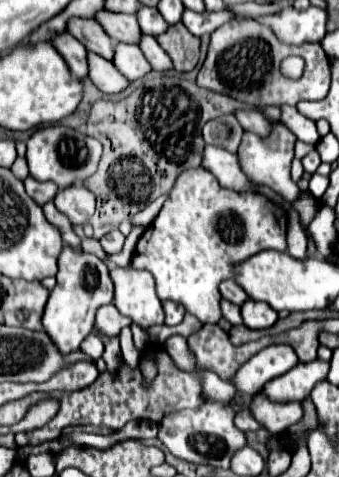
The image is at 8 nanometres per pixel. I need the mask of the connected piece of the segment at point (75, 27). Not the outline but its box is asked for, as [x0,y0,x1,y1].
[66,18,112,60]

